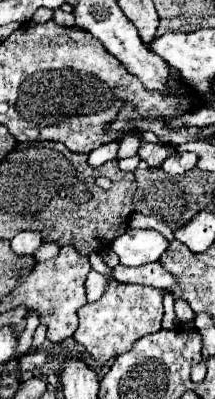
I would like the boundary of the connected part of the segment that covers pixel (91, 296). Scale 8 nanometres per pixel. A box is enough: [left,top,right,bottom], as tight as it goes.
[85,270,107,302]

